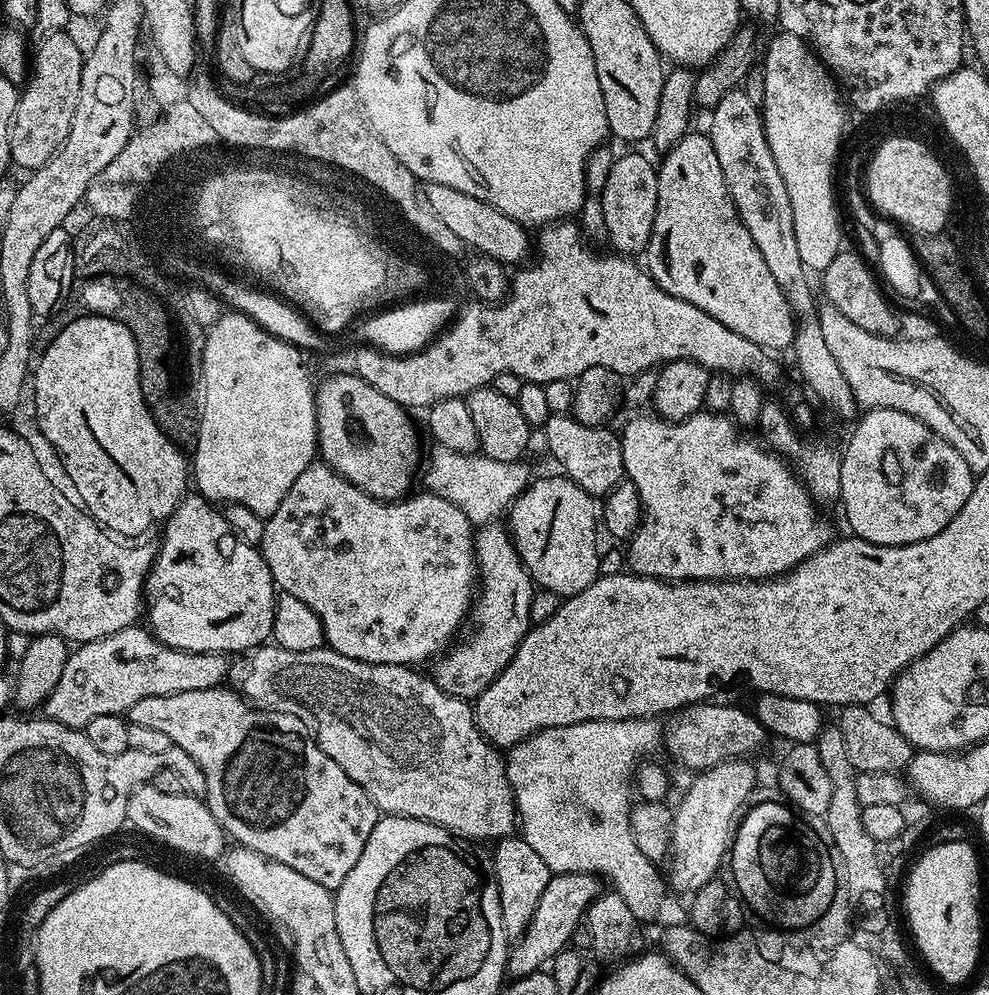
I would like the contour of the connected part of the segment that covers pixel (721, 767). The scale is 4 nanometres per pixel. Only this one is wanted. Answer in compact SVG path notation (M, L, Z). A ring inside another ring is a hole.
M748 758L727 760L693 775L696 777L692 785L685 790L680 805L675 805L672 813L672 869L667 869L666 879L673 892L691 894L706 886L706 882L717 879L723 856L732 847L738 817L753 799L751 796L756 788L756 768L752 762Z

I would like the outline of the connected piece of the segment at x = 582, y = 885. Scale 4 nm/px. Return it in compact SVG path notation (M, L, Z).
M562 872L553 875L546 890L542 890L542 898L538 898L538 906L534 910L534 918L530 918L528 929L508 949L507 975L519 978L539 972L559 952L569 947L576 928L582 924L589 906L602 891L600 884L597 877L589 876L587 872Z

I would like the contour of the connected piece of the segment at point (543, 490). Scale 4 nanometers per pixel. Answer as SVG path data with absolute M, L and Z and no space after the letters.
M563 474L533 479L528 487L512 501L506 513L506 527L512 534L512 541L518 550L520 560L532 576L537 589L553 592L562 598L582 594L600 576L601 549L596 549L596 528L598 532L598 504L582 486L569 480Z

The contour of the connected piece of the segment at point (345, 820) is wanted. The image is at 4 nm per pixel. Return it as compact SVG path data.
M221 686L138 698L128 708L126 719L129 724L151 726L166 734L174 746L186 750L202 766L202 774L206 774L207 806L239 847L254 850L267 860L282 862L282 866L290 866L290 870L298 870L298 874L306 874L306 878L333 890L346 882L346 874L362 858L366 838L370 838L370 830L374 830L382 813L366 790L317 746L309 728L294 714L255 707L239 691L231 692L228 686Z

